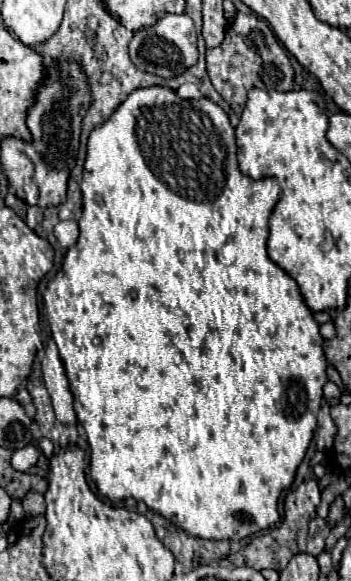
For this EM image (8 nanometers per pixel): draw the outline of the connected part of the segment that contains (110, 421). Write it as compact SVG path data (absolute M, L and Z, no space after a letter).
M147 87L133 91L101 127L91 131L81 191L81 235L77 243L69 247L63 267L55 279L47 285L43 301L45 317L51 325L51 333L71 385L75 413L85 429L91 449L91 479L99 493L109 501L123 501L127 497L143 501L151 511L163 515L193 537L239 541L239 515L247 517L247 521L251 521L259 531L269 529L279 521L279 495L283 489L291 487L297 467L313 439L323 399L323 385L327 383L327 359L323 353L319 323L305 305L295 279L269 259L265 247L269 235L267 221L281 195L277 179L267 177L255 181L239 171L235 131L225 111L213 105L211 99L203 97L197 101L183 101L171 89Z

